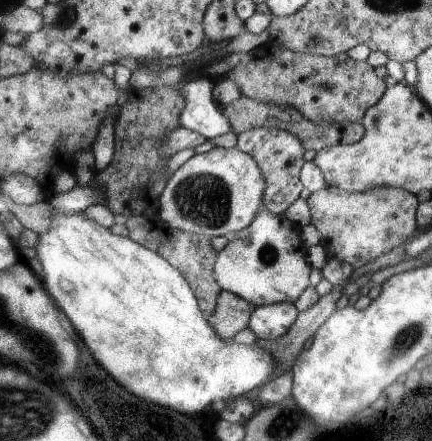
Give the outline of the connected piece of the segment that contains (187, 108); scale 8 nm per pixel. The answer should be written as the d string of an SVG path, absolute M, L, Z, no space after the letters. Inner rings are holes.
M207 76L179 85L176 92L184 102L178 116L179 127L198 132L206 139L218 137L230 130L229 121L211 96L213 87Z

